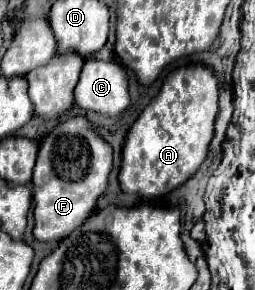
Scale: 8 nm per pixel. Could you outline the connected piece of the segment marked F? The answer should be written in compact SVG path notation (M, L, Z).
M70 117L56 125L42 141L38 149L38 161L32 175L34 187L34 237L38 241L60 241L80 227L96 207L96 199L108 187L108 175L112 171L112 147L102 139L96 125L88 117Z

